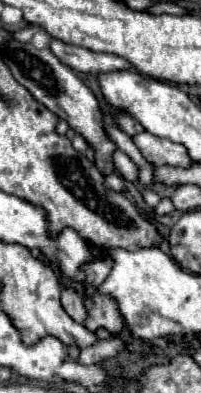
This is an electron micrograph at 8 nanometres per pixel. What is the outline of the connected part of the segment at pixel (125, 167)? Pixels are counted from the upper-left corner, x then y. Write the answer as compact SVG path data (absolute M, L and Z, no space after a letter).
M116 150L116 154L114 154L114 164L116 164L116 170L118 170L118 174L120 174L122 178L126 178L126 180L130 180L130 182L134 182L134 180L138 178L138 168L134 166L134 162L132 162L122 150Z

